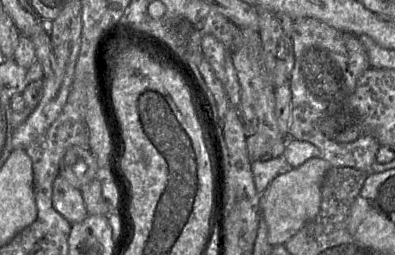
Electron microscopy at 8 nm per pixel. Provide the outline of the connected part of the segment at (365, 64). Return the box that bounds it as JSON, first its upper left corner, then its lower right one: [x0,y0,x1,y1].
[288,17,379,174]

